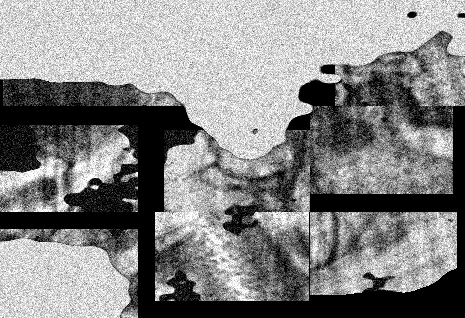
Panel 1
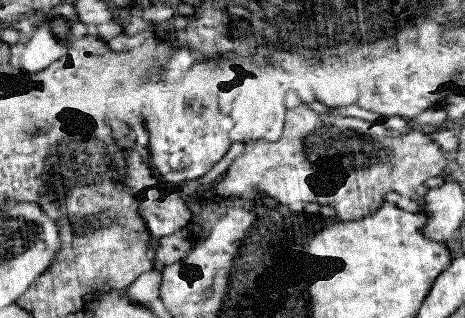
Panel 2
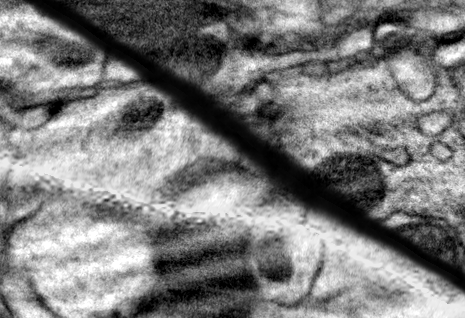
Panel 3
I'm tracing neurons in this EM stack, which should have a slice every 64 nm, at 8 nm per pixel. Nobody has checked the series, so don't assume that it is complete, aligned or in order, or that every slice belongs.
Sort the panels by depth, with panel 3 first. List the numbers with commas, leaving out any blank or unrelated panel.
3, 1, 2

